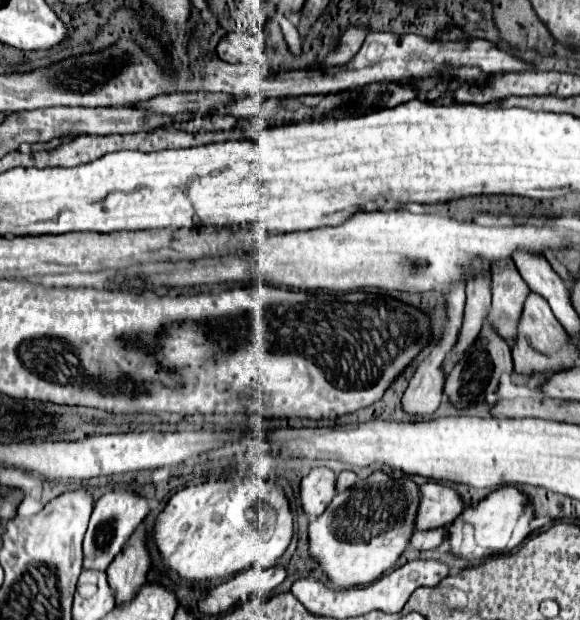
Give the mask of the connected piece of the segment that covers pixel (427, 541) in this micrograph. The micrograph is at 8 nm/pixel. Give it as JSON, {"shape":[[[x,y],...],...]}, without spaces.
{"shape":[[[446,527],[434,529],[434,531],[416,531],[410,537],[408,549],[412,549],[412,551],[430,551],[430,549],[438,547],[444,539],[446,539]]]}

